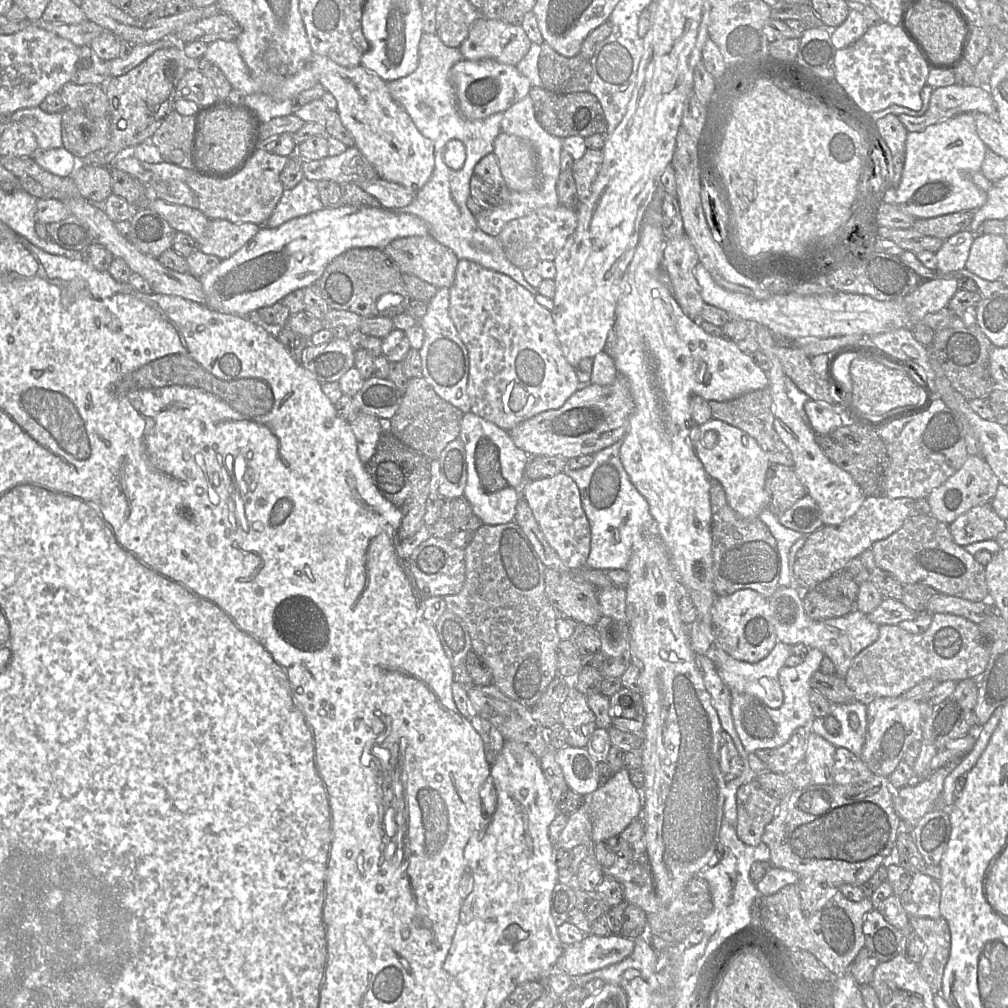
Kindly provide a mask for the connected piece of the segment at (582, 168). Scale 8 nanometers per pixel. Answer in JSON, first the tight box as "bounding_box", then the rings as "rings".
{"bounding_box":[572,148,603,203],"rings":[[[588,148],[585,154],[574,162],[572,174],[579,203],[584,202],[590,196],[592,184],[598,175],[602,162],[603,151]]]}

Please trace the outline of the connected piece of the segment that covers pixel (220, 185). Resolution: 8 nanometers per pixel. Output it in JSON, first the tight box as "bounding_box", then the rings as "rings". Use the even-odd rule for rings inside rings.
{"bounding_box":[185,148,289,226],"rings":[[[261,148],[246,167],[231,178],[213,179],[192,172],[185,183],[198,199],[197,209],[210,220],[223,219],[261,226],[268,221],[283,194],[280,174],[288,159],[289,157],[272,154]]]}

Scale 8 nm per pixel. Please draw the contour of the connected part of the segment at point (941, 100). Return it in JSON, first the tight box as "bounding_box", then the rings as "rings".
{"bounding_box":[897,84,996,132],"rings":[[[953,84],[934,88],[928,109],[922,116],[901,114],[897,117],[908,132],[920,132],[930,125],[961,113],[996,116],[995,102],[986,86]]]}

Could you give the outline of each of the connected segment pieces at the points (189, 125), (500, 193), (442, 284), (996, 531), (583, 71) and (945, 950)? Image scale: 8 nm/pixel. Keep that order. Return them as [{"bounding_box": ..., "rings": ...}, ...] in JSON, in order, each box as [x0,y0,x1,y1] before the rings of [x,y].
[{"bounding_box":[150,109,193,169],"rings":[[[173,109],[164,119],[159,128],[154,132],[150,140],[158,148],[164,160],[163,162],[176,164],[180,167],[190,169],[189,148],[193,135],[193,115],[181,115]]]},{"bounding_box":[470,153,510,209],"rings":[[[490,153],[474,167],[470,179],[470,196],[483,209],[491,209],[505,199],[510,190],[501,174],[497,157]]]},{"bounding_box":[382,235,459,289],"rings":[[[431,235],[398,238],[382,250],[396,262],[402,274],[416,276],[438,289],[450,288],[454,283],[459,259],[451,249],[440,244]]]},{"bounding_box":[949,503,1006,547],"rings":[[[990,503],[971,508],[949,524],[955,543],[962,547],[983,540],[995,540],[1005,528],[1006,521],[998,516]]]},{"bounding_box":[538,41,592,94],"rings":[[[545,41],[540,45],[540,48],[538,71],[543,88],[559,94],[588,91],[592,78],[592,66],[589,60],[586,60],[580,54],[571,58],[562,56]]]},{"bounding_box":[909,917,951,994],"rings":[[[909,917],[910,929],[925,944],[925,954],[919,970],[934,994],[940,994],[944,968],[950,956],[951,934],[947,921],[924,917]]]}]

